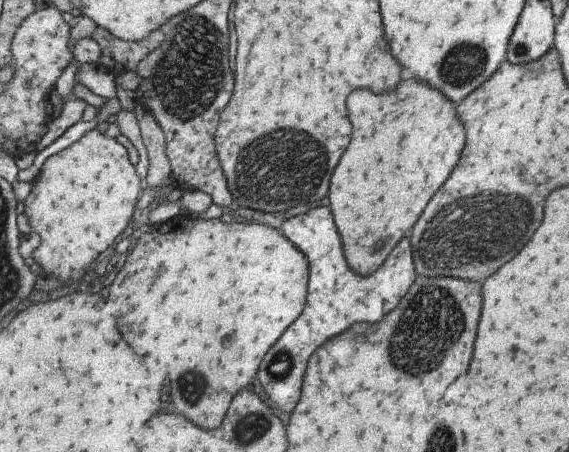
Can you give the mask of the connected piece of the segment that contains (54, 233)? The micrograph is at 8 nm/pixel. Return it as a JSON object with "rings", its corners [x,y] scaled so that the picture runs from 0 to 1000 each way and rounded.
{"rings":[[[172,283],[156,288],[135,319],[83,350],[72,385],[60,398],[54,429],[40,445],[40,456],[47,456],[42,476],[54,509],[72,522],[72,544],[62,549],[54,566],[63,580],[72,580],[83,606],[100,611],[114,628],[142,619],[178,558],[192,553],[223,509],[234,482],[241,482],[251,398],[234,361],[223,327],[204,305],[185,301]]]}

